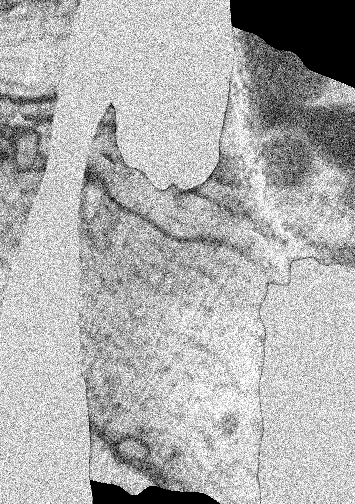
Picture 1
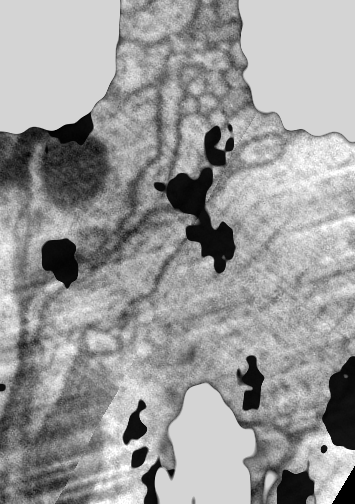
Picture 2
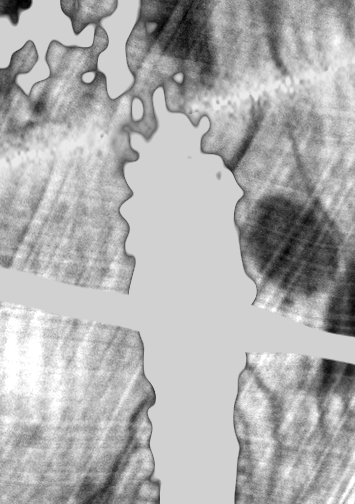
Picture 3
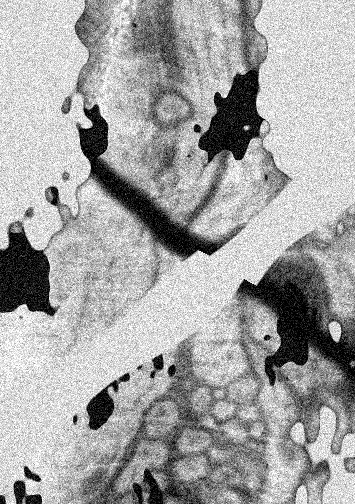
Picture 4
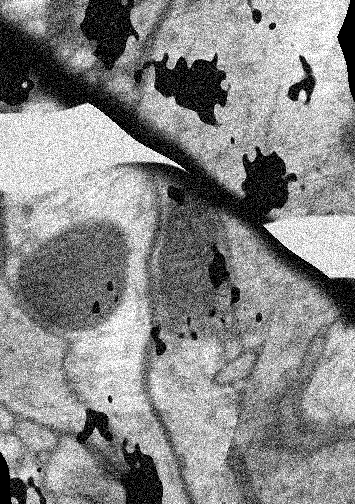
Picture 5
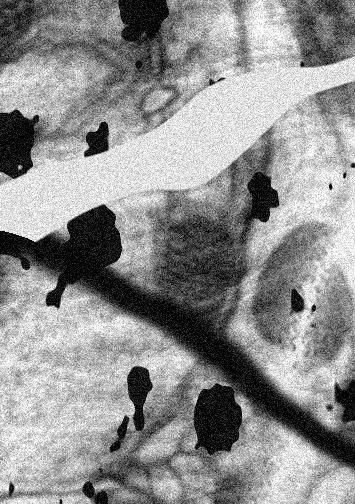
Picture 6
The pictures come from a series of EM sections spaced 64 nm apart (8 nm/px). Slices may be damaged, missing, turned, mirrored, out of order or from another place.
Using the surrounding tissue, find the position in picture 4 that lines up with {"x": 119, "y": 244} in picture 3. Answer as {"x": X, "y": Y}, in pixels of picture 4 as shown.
{"x": 110, "y": 249}

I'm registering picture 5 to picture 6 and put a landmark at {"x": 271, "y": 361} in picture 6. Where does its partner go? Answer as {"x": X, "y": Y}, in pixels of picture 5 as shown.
{"x": 102, "y": 200}

